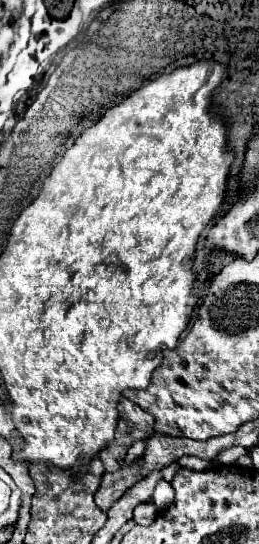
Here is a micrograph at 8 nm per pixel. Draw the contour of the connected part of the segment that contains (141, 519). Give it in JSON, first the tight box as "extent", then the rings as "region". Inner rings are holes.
{"extent":[134,502,156,526],"region":[[[144,502],[140,506],[134,508],[134,522],[140,524],[140,526],[150,526],[156,518],[156,506],[152,502]]]}

